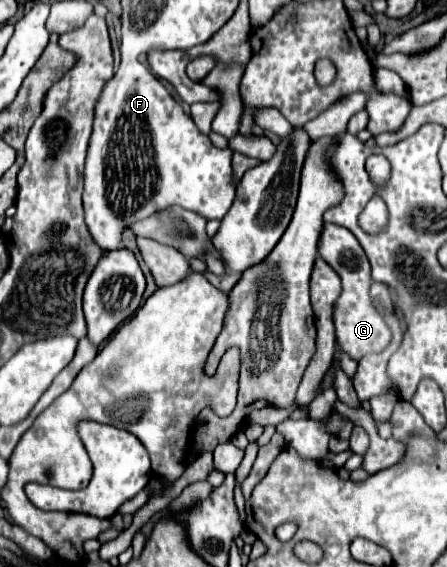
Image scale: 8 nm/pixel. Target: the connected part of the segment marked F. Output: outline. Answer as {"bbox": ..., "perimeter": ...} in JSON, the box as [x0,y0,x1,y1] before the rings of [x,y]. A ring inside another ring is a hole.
{"bbox":[84,60,232,250],"perimeter":[[[122,60],[114,78],[104,86],[104,92],[96,104],[94,132],[90,136],[86,170],[84,170],[84,220],[92,234],[92,240],[104,250],[122,248],[124,230],[132,222],[148,218],[164,208],[182,206],[202,214],[208,220],[222,220],[232,206],[232,150],[220,150],[212,146],[194,120],[180,108],[170,96],[164,84],[138,60]]]}

